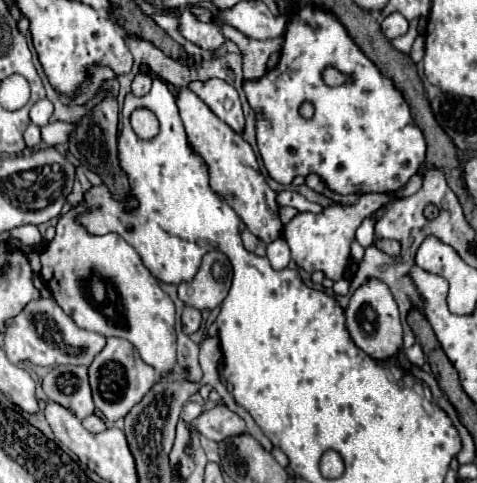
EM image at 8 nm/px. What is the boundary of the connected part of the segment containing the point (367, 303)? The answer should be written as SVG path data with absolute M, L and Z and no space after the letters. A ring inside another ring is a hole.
M372 277L352 293L350 303L346 307L346 327L350 331L352 341L370 357L386 359L398 353L398 349L402 347L402 325L398 305L384 281Z

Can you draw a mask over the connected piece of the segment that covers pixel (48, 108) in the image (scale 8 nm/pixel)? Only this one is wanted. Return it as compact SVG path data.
M40 99L40 101L34 103L32 109L30 109L30 119L32 119L32 123L36 123L36 125L40 125L40 127L50 121L50 115L52 115L52 103L50 103L48 99Z

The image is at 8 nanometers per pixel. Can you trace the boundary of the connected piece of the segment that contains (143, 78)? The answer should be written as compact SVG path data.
M136 75L134 83L132 83L132 93L136 97L144 97L148 91L150 91L150 85L152 85L152 77L150 75Z

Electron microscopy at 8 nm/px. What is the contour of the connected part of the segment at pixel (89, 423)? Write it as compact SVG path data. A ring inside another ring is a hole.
M90 415L90 417L86 417L86 419L82 421L82 425L84 425L88 431L92 431L92 433L100 433L100 431L106 429L106 423L104 423L98 415Z

